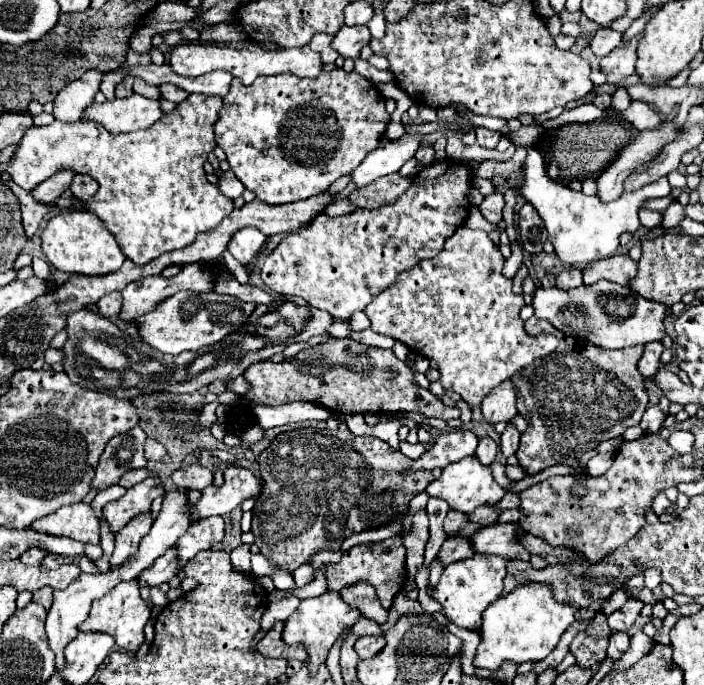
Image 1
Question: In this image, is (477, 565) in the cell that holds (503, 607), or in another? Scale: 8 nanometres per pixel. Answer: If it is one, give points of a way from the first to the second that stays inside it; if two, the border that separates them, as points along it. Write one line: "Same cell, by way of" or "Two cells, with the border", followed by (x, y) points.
Two cells, with the border (479, 631), (482, 625), (484, 610), (501, 597)

